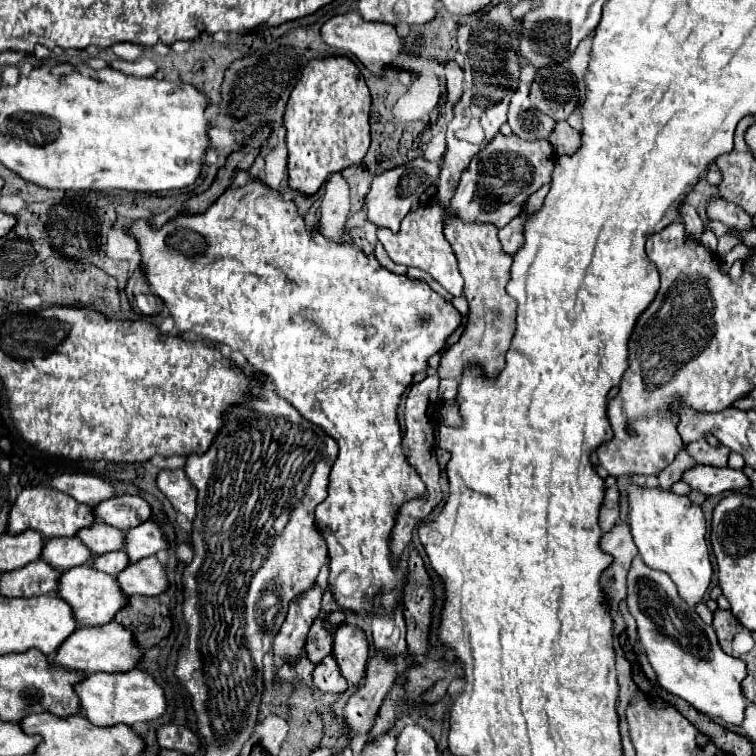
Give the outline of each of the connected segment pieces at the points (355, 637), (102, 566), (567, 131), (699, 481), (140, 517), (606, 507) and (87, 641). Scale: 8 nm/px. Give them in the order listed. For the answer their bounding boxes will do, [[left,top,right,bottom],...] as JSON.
[[334,625,368,685],[92,549,130,577],[548,121,580,155],[682,465,750,495],[94,495,152,531],[600,485,620,533],[54,621,144,675]]

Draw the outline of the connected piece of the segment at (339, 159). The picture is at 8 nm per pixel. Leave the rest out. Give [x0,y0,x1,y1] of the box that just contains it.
[284,57,370,197]

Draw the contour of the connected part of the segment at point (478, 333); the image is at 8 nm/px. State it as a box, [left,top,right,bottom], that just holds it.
[438,217,516,379]

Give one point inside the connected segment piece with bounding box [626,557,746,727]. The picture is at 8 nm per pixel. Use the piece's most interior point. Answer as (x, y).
(685, 654)

